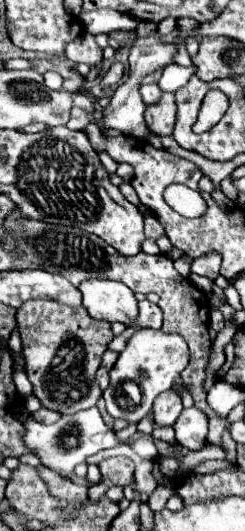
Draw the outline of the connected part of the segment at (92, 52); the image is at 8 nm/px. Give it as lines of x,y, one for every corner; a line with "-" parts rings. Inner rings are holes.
83,32
79,38
69,42
67,48
65,48
65,54
73,62
85,62
89,66
93,66
93,64
103,60
103,50
97,46
95,36
89,34
89,32

